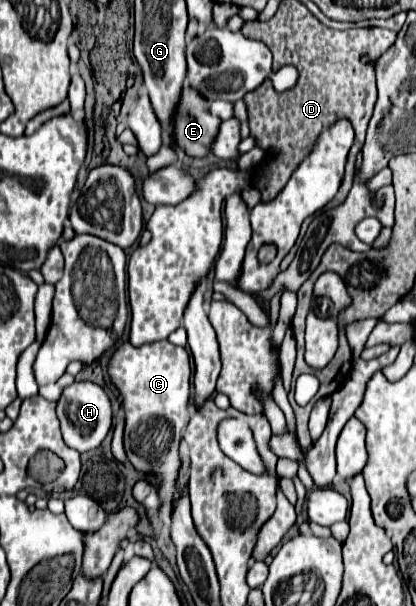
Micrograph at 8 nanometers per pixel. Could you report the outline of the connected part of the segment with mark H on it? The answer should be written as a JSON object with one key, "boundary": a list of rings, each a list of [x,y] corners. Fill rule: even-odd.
{"boundary":[[[75,381],[71,387],[67,387],[57,401],[57,415],[61,419],[61,433],[67,445],[77,449],[79,453],[93,451],[101,447],[107,433],[113,427],[113,409],[111,399],[105,393],[105,389],[91,381]]]}

